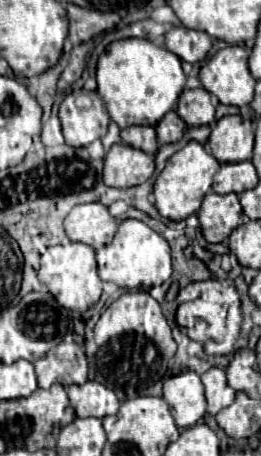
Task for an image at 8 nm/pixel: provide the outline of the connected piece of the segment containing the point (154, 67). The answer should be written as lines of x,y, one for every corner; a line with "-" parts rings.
147,39
113,41
97,63
97,93
103,97
111,119
123,129
129,125
151,125
171,111
185,85
181,59

